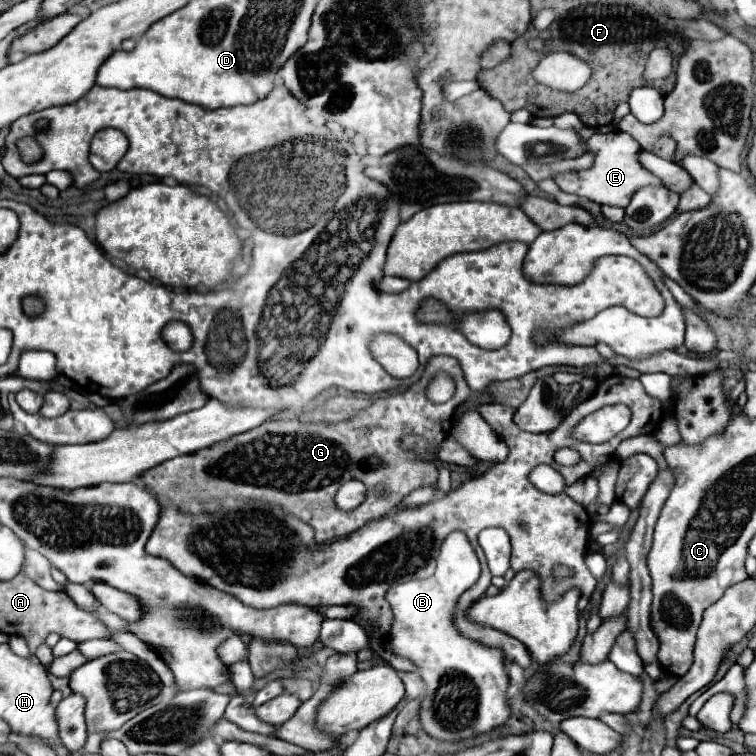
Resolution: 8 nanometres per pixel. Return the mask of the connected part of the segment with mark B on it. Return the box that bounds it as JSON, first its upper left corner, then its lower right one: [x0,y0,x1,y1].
[386,532,510,742]

